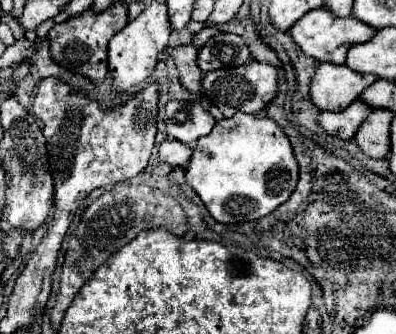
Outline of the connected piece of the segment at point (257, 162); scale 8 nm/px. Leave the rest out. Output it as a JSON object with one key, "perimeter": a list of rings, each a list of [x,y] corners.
{"perimeter":[[[239,113],[231,119],[221,119],[209,135],[197,141],[185,179],[197,191],[197,195],[201,197],[201,201],[205,203],[215,221],[241,223],[241,221],[257,221],[275,211],[281,203],[285,203],[295,191],[295,185],[299,181],[299,165],[293,155],[289,137],[273,119]]]}

